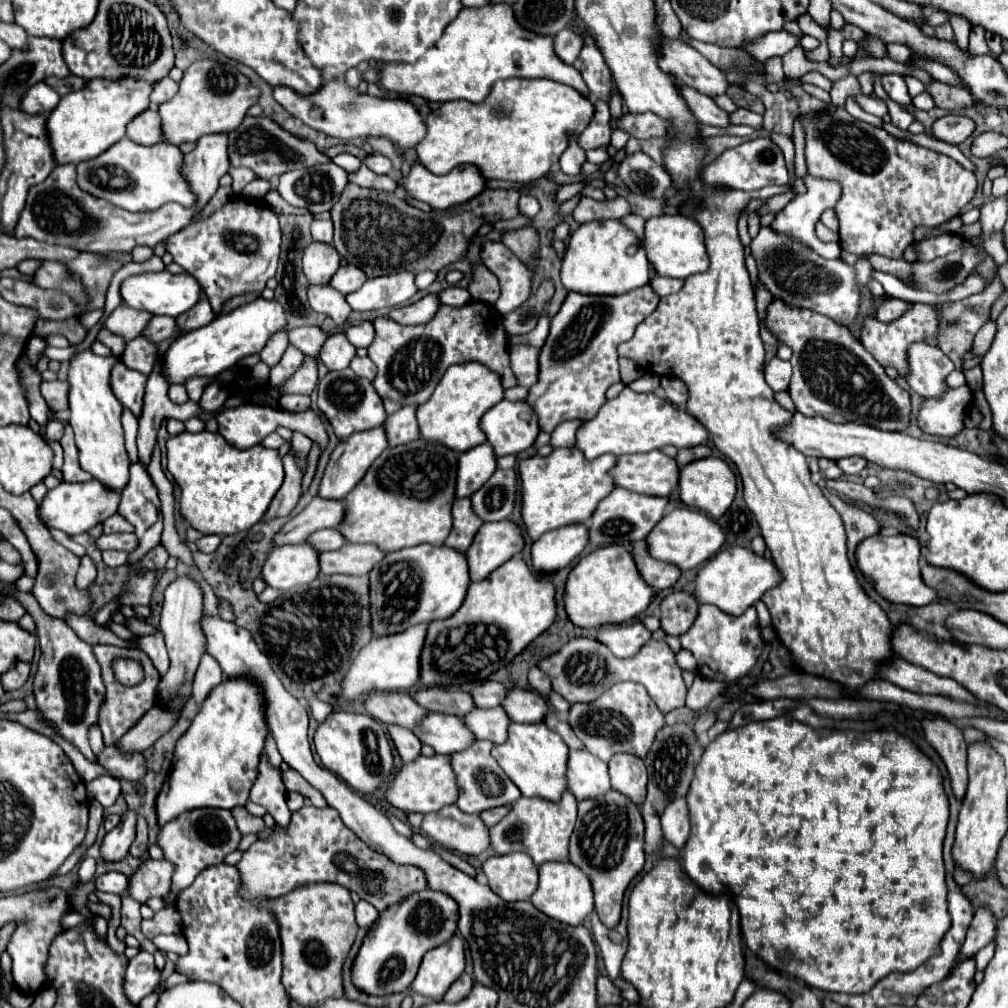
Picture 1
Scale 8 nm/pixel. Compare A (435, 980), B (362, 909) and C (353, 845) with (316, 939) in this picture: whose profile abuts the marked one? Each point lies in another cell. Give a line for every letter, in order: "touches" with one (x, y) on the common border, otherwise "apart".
A: apart
B: touches (355, 917)
C: touches (310, 883)

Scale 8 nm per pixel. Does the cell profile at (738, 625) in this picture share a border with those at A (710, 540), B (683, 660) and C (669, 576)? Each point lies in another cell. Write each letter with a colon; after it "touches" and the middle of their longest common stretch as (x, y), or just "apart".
A: apart
B: touches (693, 657)
C: apart

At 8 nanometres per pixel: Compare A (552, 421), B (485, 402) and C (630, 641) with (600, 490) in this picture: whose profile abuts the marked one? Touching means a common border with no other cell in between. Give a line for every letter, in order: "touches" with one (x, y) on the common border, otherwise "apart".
A: apart
B: apart
C: apart

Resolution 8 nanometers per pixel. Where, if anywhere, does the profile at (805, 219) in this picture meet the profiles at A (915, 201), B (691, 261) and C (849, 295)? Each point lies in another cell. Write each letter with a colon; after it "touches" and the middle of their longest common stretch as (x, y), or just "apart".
A: touches (831, 179)
B: apart
C: touches (803, 243)

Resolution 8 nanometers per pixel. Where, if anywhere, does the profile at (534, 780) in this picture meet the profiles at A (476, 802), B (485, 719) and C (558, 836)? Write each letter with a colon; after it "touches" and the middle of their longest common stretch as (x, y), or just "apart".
A: touches (504, 771)
B: touches (505, 735)
C: touches (545, 798)

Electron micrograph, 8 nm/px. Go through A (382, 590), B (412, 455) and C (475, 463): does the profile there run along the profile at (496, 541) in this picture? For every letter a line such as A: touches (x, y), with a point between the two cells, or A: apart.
A: touches (468, 567)
B: apart
C: apart

